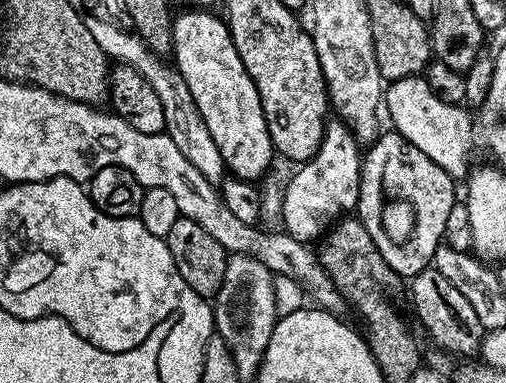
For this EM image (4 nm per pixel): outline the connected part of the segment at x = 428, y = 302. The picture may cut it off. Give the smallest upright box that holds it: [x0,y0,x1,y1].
[410,267,485,359]

